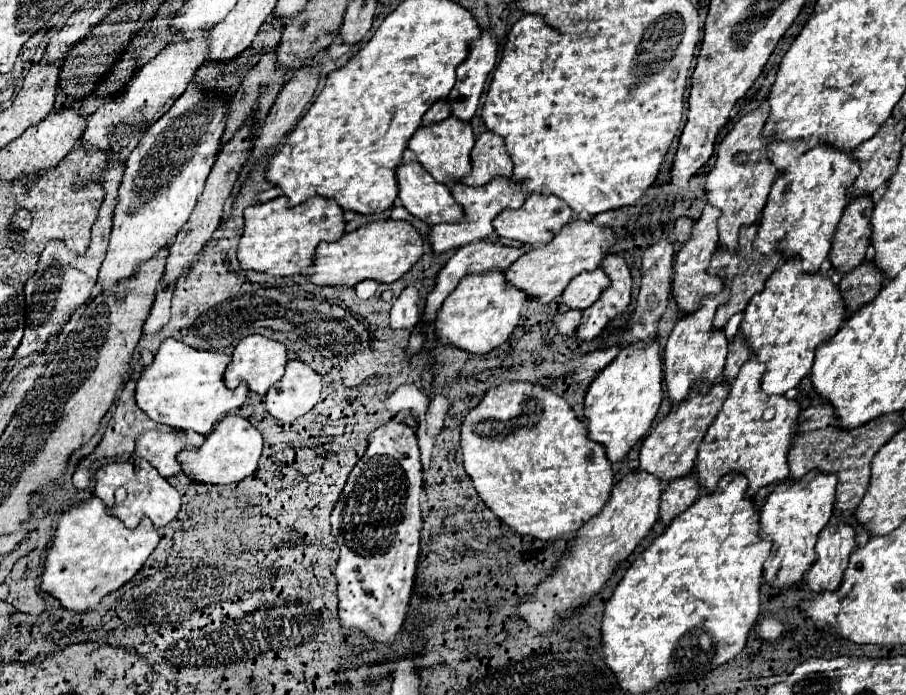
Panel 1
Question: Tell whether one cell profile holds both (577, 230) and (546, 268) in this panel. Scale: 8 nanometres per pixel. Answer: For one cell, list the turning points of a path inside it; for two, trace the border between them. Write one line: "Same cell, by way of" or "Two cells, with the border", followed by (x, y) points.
Same cell, by way of (543, 259)

